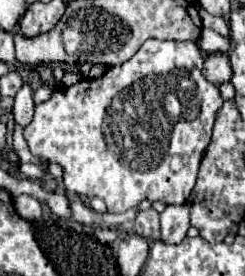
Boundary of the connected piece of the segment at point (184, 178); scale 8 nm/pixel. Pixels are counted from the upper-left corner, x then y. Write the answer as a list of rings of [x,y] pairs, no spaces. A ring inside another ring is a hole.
[[[147,40],[139,50],[137,54],[119,64],[119,66],[113,66],[109,68],[101,78],[83,78],[79,80],[77,84],[69,86],[69,88],[55,88],[51,98],[41,102],[37,108],[35,108],[35,116],[31,120],[31,124],[23,130],[25,132],[25,140],[29,144],[29,150],[31,154],[35,156],[41,156],[41,158],[47,158],[49,162],[55,162],[63,168],[63,184],[69,192],[75,192],[79,196],[99,196],[105,200],[107,204],[107,210],[109,212],[127,212],[129,208],[135,208],[141,200],[159,200],[163,204],[183,204],[187,202],[193,186],[195,186],[195,180],[197,180],[197,168],[199,168],[199,162],[203,158],[203,152],[211,140],[211,128],[213,128],[213,120],[215,120],[215,114],[217,110],[223,106],[223,98],[219,94],[219,88],[211,82],[205,80],[201,68],[203,68],[203,60],[205,60],[205,54],[201,54],[201,46],[199,42],[161,42],[161,40]],[[105,138],[119,138],[119,156],[115,152],[111,152],[111,148],[107,146],[107,140]]]

